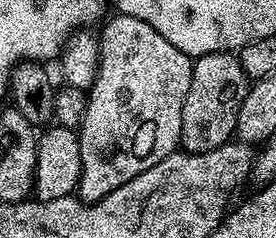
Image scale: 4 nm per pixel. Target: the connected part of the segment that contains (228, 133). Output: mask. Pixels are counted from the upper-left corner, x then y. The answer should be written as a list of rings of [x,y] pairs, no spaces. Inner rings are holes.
[[[212,52],[196,57],[193,60],[191,86],[187,90],[187,98],[183,102],[180,147],[186,152],[207,154],[207,150],[215,150],[219,146],[230,143],[234,139],[239,122],[239,106],[243,106],[243,98],[247,98],[250,87],[250,77],[246,76],[240,59],[234,53]]]

